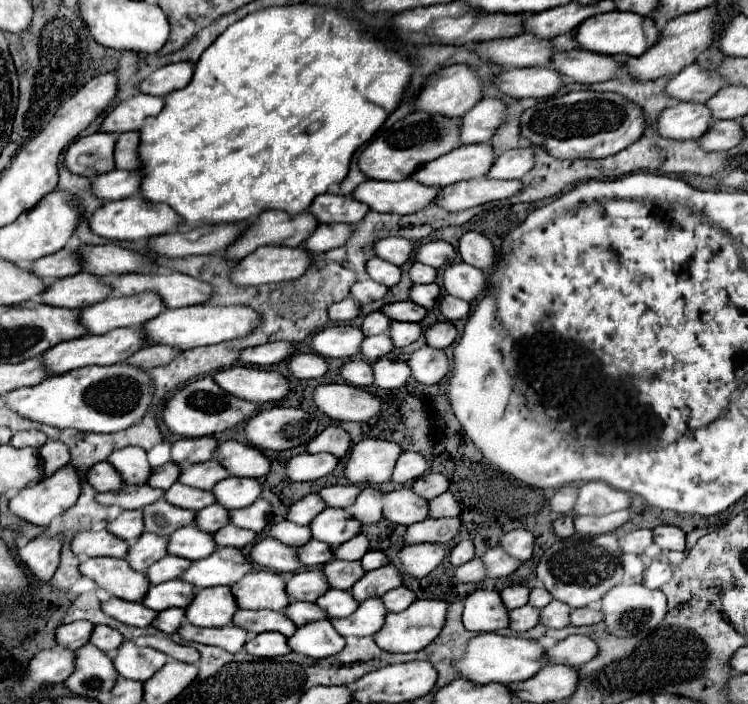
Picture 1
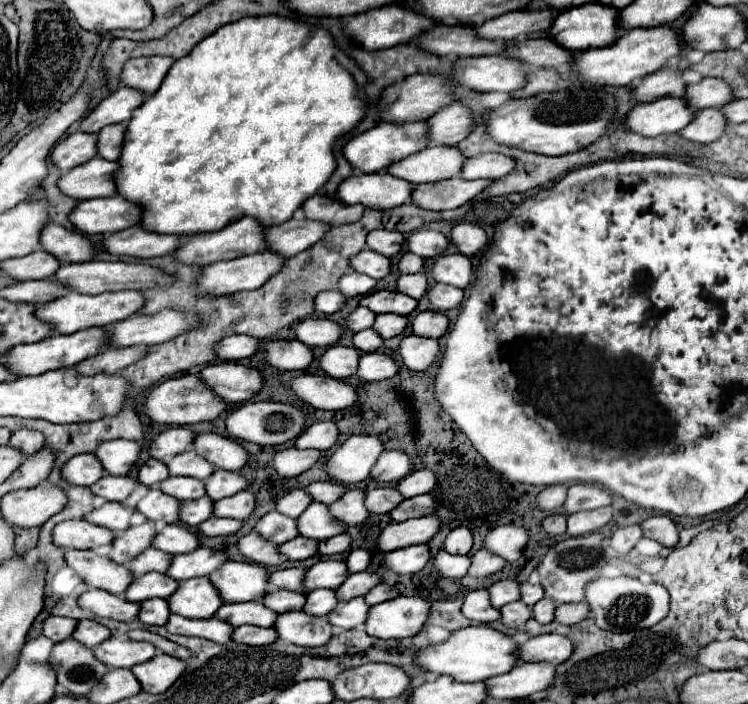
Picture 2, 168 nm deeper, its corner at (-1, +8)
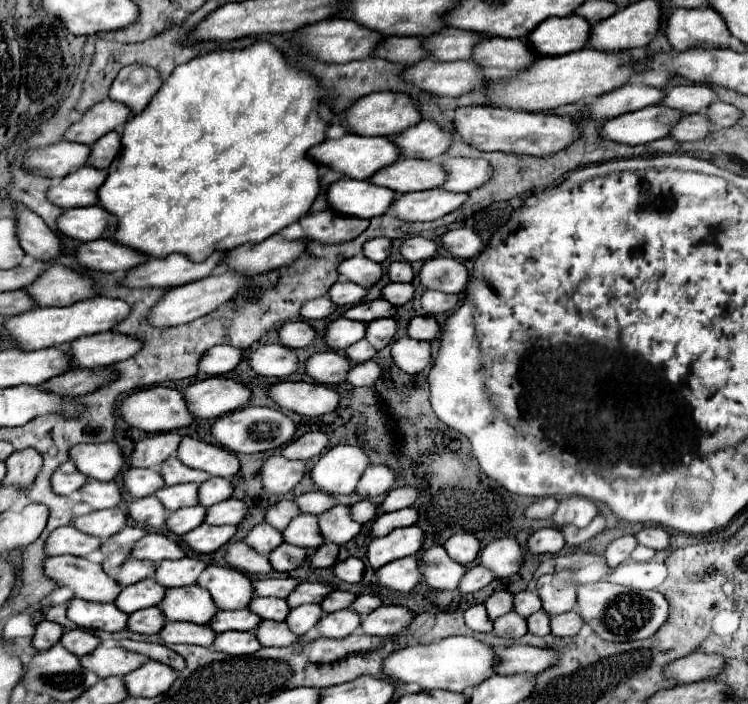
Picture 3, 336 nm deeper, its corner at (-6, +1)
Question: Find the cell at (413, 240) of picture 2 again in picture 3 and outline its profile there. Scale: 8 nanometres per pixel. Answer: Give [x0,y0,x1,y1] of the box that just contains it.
[400,235,438,263]

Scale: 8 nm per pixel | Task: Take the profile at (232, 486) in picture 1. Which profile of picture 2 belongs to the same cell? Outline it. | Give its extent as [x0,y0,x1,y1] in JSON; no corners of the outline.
[205,470,247,500]

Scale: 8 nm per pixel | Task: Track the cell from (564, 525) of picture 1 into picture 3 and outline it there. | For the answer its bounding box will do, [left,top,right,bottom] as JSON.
[528,527,564,555]

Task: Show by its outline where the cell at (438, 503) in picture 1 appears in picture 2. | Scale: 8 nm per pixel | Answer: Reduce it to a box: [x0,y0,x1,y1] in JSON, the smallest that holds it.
[389,494,435,522]

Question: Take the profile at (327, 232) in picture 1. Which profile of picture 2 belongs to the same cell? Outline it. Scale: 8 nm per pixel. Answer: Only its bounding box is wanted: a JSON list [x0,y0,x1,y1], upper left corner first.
[265,220,329,258]

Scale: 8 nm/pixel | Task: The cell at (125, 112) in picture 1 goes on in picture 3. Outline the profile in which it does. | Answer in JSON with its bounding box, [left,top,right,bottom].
[66,101,130,145]

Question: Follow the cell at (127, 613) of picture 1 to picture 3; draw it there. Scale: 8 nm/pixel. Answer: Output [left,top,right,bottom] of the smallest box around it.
[68,599,128,631]

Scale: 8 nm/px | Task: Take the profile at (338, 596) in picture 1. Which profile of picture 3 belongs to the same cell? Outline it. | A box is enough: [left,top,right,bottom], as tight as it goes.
[286,605,324,635]

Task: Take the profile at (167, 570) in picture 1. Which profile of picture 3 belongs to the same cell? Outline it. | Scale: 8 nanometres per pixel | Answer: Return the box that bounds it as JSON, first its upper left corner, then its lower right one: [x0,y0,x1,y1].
[116,559,158,585]

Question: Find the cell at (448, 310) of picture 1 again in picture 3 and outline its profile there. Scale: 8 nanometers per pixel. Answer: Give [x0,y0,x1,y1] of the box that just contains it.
[420,291,458,315]

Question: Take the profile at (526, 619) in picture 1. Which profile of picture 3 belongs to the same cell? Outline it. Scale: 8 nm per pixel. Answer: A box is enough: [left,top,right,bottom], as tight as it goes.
[494,611,528,637]

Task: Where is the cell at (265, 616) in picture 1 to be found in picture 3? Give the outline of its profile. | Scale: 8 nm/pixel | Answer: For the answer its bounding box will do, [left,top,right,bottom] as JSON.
[210,609,260,633]

